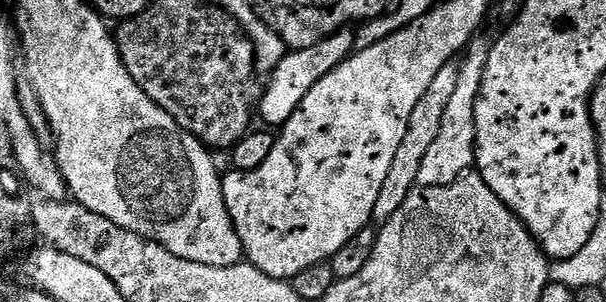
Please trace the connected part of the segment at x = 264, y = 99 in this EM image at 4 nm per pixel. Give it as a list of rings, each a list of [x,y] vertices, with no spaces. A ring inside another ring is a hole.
[[[345,28],[336,31],[329,38],[322,39],[318,44],[288,52],[271,74],[267,75],[268,87],[265,90],[263,87],[258,98],[259,121],[261,118],[265,122],[261,123],[268,128],[285,126],[290,120],[290,116],[294,116],[298,104],[302,104],[302,100],[306,100],[306,92],[310,92],[310,88],[314,88],[314,84],[318,84],[318,80],[322,80],[322,76],[329,74],[353,51],[353,35],[351,29]]]

